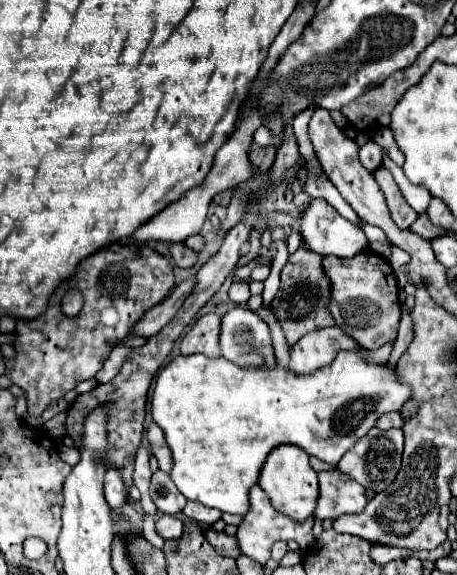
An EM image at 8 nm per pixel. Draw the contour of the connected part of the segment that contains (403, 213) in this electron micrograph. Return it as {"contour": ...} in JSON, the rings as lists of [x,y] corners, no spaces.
{"contour":[[[377,168],[373,174],[375,174],[375,180],[379,182],[385,198],[387,198],[387,206],[391,210],[391,216],[393,216],[395,224],[399,228],[409,228],[417,220],[417,212],[405,202],[405,198],[399,192],[393,176],[389,174],[387,168]]]}

